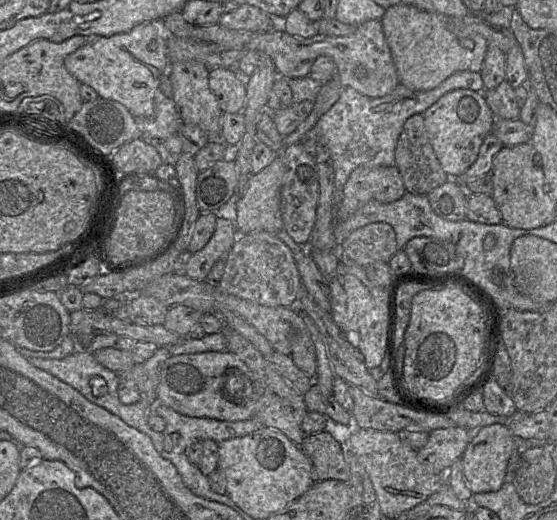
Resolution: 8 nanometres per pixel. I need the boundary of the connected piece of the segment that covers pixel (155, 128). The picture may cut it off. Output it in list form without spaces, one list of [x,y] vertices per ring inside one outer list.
[[[158,88],[154,95],[154,114],[152,117],[135,117],[134,121],[142,132],[140,139],[148,141],[158,151],[163,164],[175,165],[179,156],[172,155],[164,141],[178,133],[182,119],[172,98],[168,98]]]

